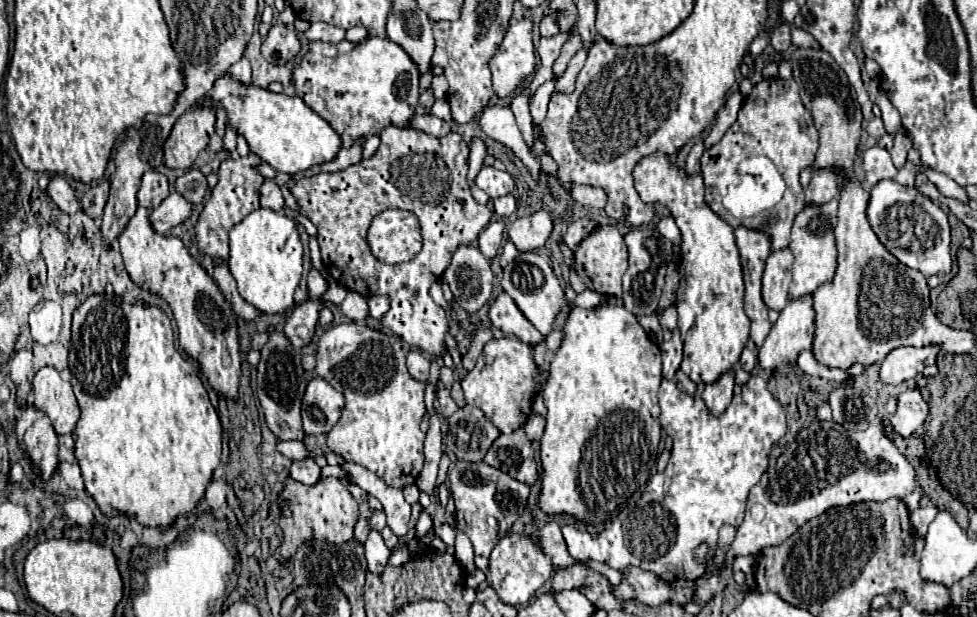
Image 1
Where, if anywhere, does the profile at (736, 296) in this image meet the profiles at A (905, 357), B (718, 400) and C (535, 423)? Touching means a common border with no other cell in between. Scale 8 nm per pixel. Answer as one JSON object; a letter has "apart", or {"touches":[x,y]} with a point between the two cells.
{"A":"apart","B":{"touches":[719,375]},"C":"apart"}

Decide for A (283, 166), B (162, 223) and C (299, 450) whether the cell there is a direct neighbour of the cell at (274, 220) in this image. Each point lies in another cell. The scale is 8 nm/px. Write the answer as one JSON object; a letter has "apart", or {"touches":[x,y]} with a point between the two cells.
{"A":"apart","B":"apart","C":"apart"}

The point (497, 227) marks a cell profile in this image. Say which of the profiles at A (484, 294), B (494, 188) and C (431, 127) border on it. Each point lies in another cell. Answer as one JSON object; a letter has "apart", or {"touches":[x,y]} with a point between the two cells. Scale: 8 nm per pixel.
{"A":{"touches":[483,254]},"B":"apart","C":"apart"}

